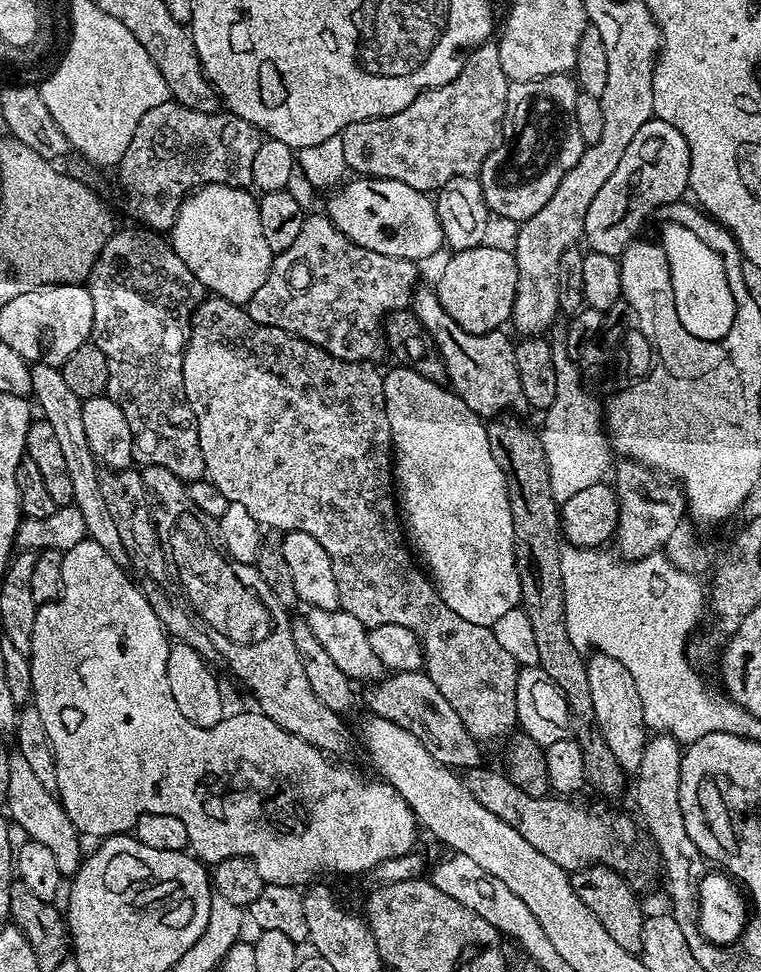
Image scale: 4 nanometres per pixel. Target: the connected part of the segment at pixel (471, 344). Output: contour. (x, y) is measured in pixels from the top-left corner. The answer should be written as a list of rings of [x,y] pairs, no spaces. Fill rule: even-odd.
[[[421,287],[414,297],[414,311],[422,326],[434,338],[438,354],[446,366],[447,383],[470,410],[481,418],[495,418],[523,401],[522,382],[518,382],[518,362],[514,362],[516,344],[508,341],[507,331],[470,334],[446,314],[442,302],[431,287]]]

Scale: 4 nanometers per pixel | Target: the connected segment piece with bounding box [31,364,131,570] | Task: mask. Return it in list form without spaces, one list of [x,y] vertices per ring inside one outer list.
[[[48,364],[31,365],[32,396],[36,398],[37,407],[41,408],[43,419],[50,422],[50,426],[57,435],[57,441],[61,443],[62,454],[65,457],[66,466],[69,468],[70,482],[73,483],[73,507],[82,513],[83,522],[86,523],[87,537],[102,546],[111,558],[122,569],[129,569],[129,555],[122,544],[118,530],[115,527],[114,518],[103,501],[100,484],[100,468],[98,461],[90,450],[87,441],[86,430],[83,429],[82,404],[83,401],[74,394],[74,390],[67,385],[64,373],[61,369]]]

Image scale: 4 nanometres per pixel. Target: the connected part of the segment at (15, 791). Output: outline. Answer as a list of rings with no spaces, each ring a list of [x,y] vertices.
[[[12,750],[9,754],[9,762],[10,782],[6,795],[6,802],[8,802],[6,812],[11,823],[22,826],[26,830],[29,840],[42,842],[42,846],[48,847],[54,853],[61,877],[71,878],[75,876],[82,863],[81,832],[76,829],[74,822],[70,822],[66,810],[60,804],[59,795],[56,792],[46,790],[46,786],[42,786],[42,782],[38,782],[38,777],[30,771],[26,758],[22,758],[20,752]]]

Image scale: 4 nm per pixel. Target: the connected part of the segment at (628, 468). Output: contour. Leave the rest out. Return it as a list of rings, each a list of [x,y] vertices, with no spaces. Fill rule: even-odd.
[[[624,458],[619,463],[615,465],[614,479],[618,498],[618,526],[614,544],[620,547],[618,552],[623,559],[641,560],[643,556],[661,551],[678,522],[686,519],[684,490],[679,484],[636,460]]]

